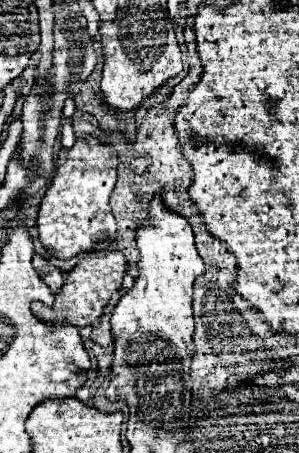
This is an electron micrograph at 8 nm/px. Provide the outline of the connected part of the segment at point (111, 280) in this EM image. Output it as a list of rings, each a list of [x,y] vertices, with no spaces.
[[[119,250],[105,254],[89,254],[89,258],[81,258],[77,266],[71,272],[67,272],[65,284],[55,296],[55,302],[51,306],[45,306],[43,302],[31,302],[31,310],[39,320],[45,322],[75,324],[75,326],[97,324],[99,316],[103,314],[103,306],[107,304],[111,294],[121,286],[125,270],[127,270],[127,260]]]

